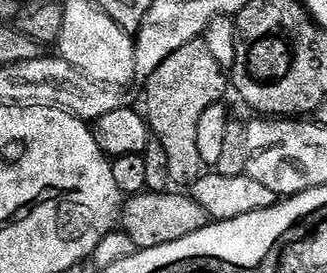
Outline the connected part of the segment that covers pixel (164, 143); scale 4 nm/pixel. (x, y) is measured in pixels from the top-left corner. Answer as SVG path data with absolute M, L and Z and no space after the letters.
M199 39L192 43L184 43L180 51L172 51L152 75L145 78L146 124L156 145L162 148L166 156L164 168L168 171L171 182L178 187L193 186L202 178L204 166L200 159L200 150L196 148L198 125L208 107L219 104L223 100L226 89L228 93L227 70L216 63L216 58L208 52L208 43Z

